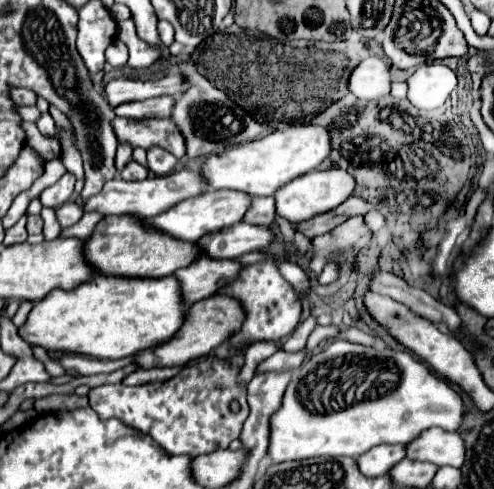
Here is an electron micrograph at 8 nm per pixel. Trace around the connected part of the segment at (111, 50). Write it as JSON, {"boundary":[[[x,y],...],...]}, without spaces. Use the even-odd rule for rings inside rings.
{"boundary":[[[115,40],[115,42],[107,48],[105,56],[107,56],[107,62],[109,62],[113,68],[123,68],[123,66],[127,64],[127,46],[125,46],[121,40]]]}

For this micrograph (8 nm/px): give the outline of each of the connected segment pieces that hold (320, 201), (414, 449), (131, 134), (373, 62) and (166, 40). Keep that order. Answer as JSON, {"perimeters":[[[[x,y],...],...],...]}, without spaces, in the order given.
{"perimeters":[[[[331,168],[331,170],[315,170],[309,174],[303,174],[295,178],[293,182],[285,184],[281,190],[277,190],[277,214],[291,220],[291,222],[303,222],[313,218],[315,214],[325,214],[327,210],[333,210],[343,200],[347,200],[355,192],[355,178],[347,170]]],[[[443,428],[425,430],[419,438],[407,444],[407,458],[461,468],[465,462],[463,438],[459,438],[457,432],[447,432]]],[[[115,118],[111,122],[119,144],[129,144],[131,148],[149,150],[151,146],[159,146],[169,150],[175,158],[185,156],[185,140],[181,132],[175,128],[169,118],[165,120],[129,120]]],[[[369,56],[365,58],[349,78],[349,90],[357,98],[377,100],[391,92],[391,74],[383,58]]],[[[159,20],[159,38],[165,46],[173,42],[173,26],[167,20]]]]}

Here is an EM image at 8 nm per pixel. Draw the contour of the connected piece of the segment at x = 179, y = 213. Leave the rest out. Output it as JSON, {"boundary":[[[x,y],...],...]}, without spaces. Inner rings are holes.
{"boundary":[[[209,190],[197,198],[187,198],[173,206],[171,210],[153,216],[147,220],[151,228],[159,228],[165,234],[171,234],[175,238],[183,238],[187,242],[197,242],[203,234],[211,234],[215,230],[233,226],[243,220],[243,214],[247,212],[247,206],[251,206],[251,196],[235,190]]]}

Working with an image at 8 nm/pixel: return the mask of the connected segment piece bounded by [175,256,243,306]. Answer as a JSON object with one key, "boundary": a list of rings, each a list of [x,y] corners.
{"boundary":[[[197,258],[191,266],[175,272],[181,282],[183,300],[187,306],[217,294],[223,286],[231,284],[233,278],[239,276],[243,266],[237,260],[213,260],[213,258]]]}

